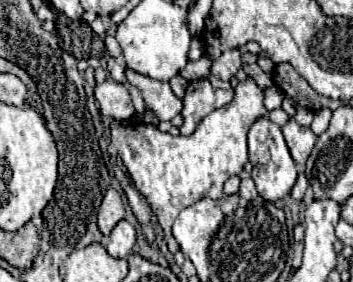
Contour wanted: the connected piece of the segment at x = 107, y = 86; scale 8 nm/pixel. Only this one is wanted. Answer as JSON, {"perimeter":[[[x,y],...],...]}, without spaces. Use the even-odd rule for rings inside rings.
{"perimeter":[[[105,79],[103,83],[99,83],[95,87],[93,97],[95,97],[97,105],[99,105],[101,115],[105,115],[105,117],[127,121],[127,119],[131,119],[135,115],[135,107],[131,103],[129,91],[121,83]]]}

